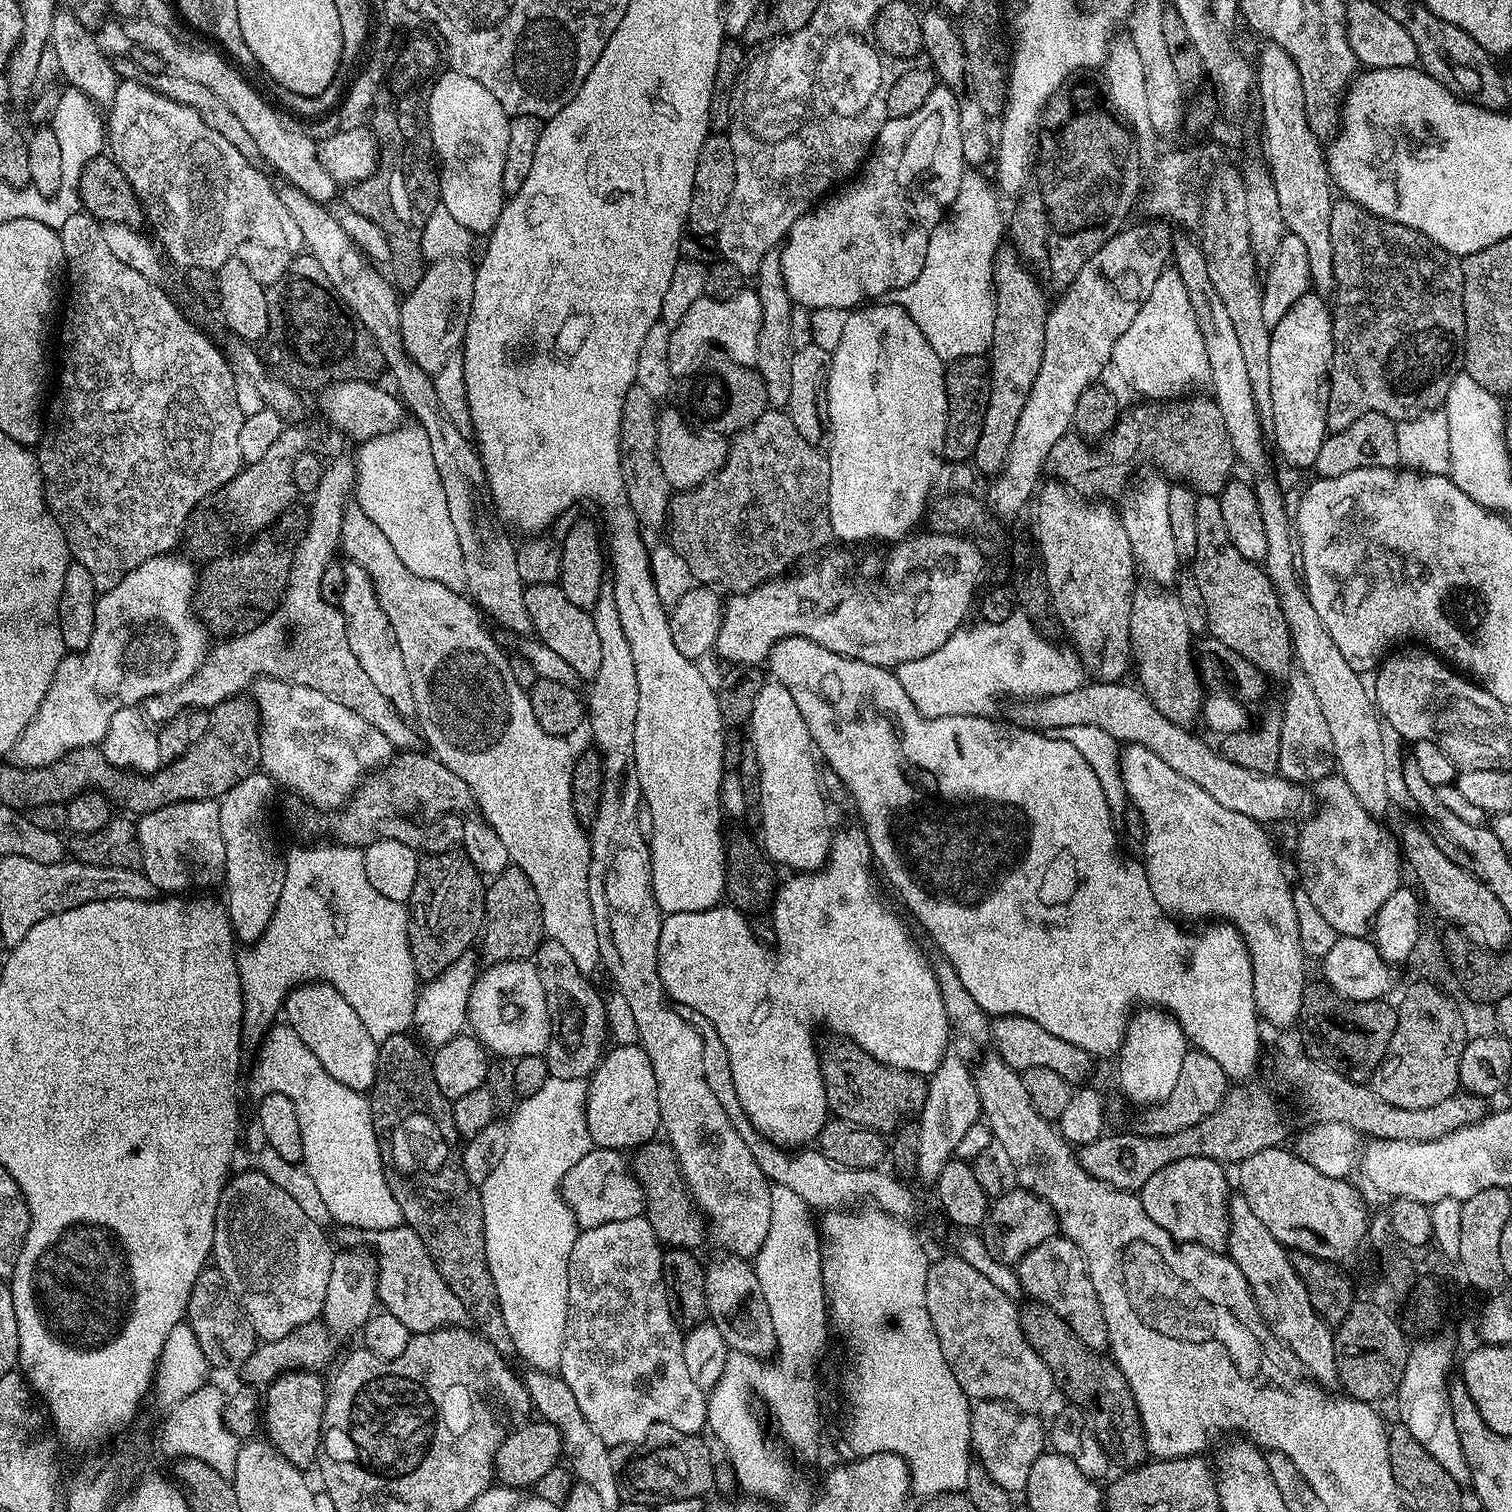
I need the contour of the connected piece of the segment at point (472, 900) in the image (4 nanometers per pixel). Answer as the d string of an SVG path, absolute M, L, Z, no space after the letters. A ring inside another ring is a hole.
M438 852L421 859L414 890L406 901L408 941L416 975L421 981L442 974L461 954L469 951L475 936L477 939L484 918L485 885L480 880L481 873L464 854Z

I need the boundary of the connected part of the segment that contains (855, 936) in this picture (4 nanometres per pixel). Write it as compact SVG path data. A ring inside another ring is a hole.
M863 827L844 828L841 832L839 829L832 837L832 853L828 855L828 862L824 867L816 869L815 872L789 875L789 880L785 884L783 881L777 887L775 897L770 905L771 912L773 911L773 922L780 924L780 929L776 932L777 952L768 953L756 941L751 926L744 921L747 920L745 913L732 906L727 906L728 908L717 906L701 912L667 914L663 917L664 925L658 938L658 974L662 978L665 993L677 1005L685 1004L685 1006L680 1006L685 1009L693 1008L694 1011L701 1012L716 1027L714 1036L722 1040L722 1045L726 1048L726 1054L729 1055L734 1087L738 1092L739 1101L742 1102L742 1110L746 1110L750 1122L767 1140L773 1140L775 1144L789 1150L811 1145L808 1143L811 1140L813 1143L819 1137L822 1126L830 1119L824 1079L820 1073L820 1052L818 1051L818 1044L816 1048L816 1040L812 1037L812 1028L808 1024L824 1023L832 1031L832 1034L837 1037L847 1038L862 1050L869 1052L870 1055L887 1058L894 1062L896 1067L905 1068L908 1072L921 1074L936 1072L949 1051L950 1025L946 1018L946 1006L942 1002L942 990L938 990L933 965L930 960L928 964L927 958L916 949L915 942L908 937L908 932L904 929L903 922L896 917L895 910L886 901L880 900L879 894L876 893L876 884L872 881L872 872L868 869L870 866L873 867L873 864L872 847Z

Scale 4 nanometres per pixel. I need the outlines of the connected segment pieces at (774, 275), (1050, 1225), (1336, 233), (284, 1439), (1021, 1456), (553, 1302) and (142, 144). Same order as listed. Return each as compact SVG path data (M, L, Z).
M779 251L766 254L762 258L762 266L754 277L754 290L758 294L758 302L762 306L762 322L758 330L758 354L755 369L766 386L766 398L769 405L787 405L790 398L790 362L794 358L797 345L792 344L792 308L794 302L786 290L786 282L782 278L782 262Z
M1019 1186L1009 1187L989 1203L982 1225L986 1250L990 1250L994 1258L1010 1265L1015 1265L1027 1252L1034 1250L1034 1246L1046 1242L1051 1236L1057 1235L1057 1232L1054 1210L1041 1196Z
M1340 198L1333 203L1330 210L1330 230L1326 237L1328 248L1332 251L1332 280L1336 283L1336 289L1330 295L1330 311L1332 313L1332 361L1330 362L1330 370L1328 371L1328 413L1326 414L1326 422L1328 423L1329 433L1341 432L1346 430L1346 426L1350 426L1350 422L1355 422L1357 418L1362 418L1362 414L1370 414L1377 412L1386 418L1397 422L1414 419L1416 416L1422 415L1424 412L1443 409L1444 400L1450 394L1450 386L1454 382L1454 378L1461 375L1462 357L1464 355L1464 335L1466 334L1466 322L1464 321L1464 303L1462 302L1462 294L1464 293L1464 279L1462 278L1462 270L1460 269L1460 260L1447 252L1442 246L1438 246L1430 238L1426 238L1426 234L1422 234L1418 230L1414 230L1410 226L1402 226L1398 222L1390 222L1381 216L1375 216L1373 212L1368 212L1360 204L1355 204L1353 200Z
M287 1372L267 1385L268 1400L262 1404L262 1420L268 1426L266 1439L276 1447L286 1462L297 1466L315 1465L320 1455L320 1438L324 1430L324 1404L328 1401L326 1384L319 1380L316 1372Z
M977 1400L972 1404L970 1414L971 1451L975 1459L981 1464L990 1478L998 1482L1009 1494L1023 1493L1026 1482L1030 1478L1030 1466L1039 1458L1046 1448L1046 1428L1040 1425L1039 1415L1030 1412L1021 1412L1011 1404L1002 1400Z
M549 1078L546 1086L538 1090L538 1094L530 1094L523 1097L517 1103L510 1116L508 1129L510 1130L510 1146L506 1146L506 1155L502 1162L494 1166L490 1178L486 1178L484 1184L479 1185L482 1198L482 1214L484 1215L484 1241L486 1242L486 1262L490 1266L490 1274L494 1278L494 1286L498 1290L498 1302L502 1306L502 1318L506 1318L506 1328L510 1330L510 1338L516 1347L515 1355L525 1360L529 1369L538 1369L544 1372L559 1373L562 1362L562 1346L566 1334L566 1322L568 1321L568 1263L570 1262L570 1250L574 1250L574 1242L578 1235L578 1225L572 1208L564 1201L564 1195L560 1193L560 1180L582 1158L591 1152L594 1145L590 1138L590 1130L586 1126L586 1106L588 1105L588 1086L584 1080L574 1078Z
M124 78L117 83L114 102L107 109L108 116L106 112L106 144L110 149L112 161L120 167L122 174L126 174L130 186L134 186L134 194L144 206L147 223L149 225L152 223L152 228L156 231L155 239L158 241L159 247L163 249L166 256L166 251L168 251L167 259L181 264L181 269L184 270L190 268L215 268L218 270L222 266L222 262L235 256L238 246L242 246L242 242L251 240L263 242L265 246L278 246L278 250L286 250L290 254L299 253L304 248L302 230L298 230L298 222L294 222L294 218L290 218L290 210L286 210L286 206L282 206L279 191L275 187L272 189L271 182L256 169L257 165L253 161L247 160L242 154L238 154L238 149L230 146L230 142L226 142L226 138L222 138L222 134L218 134L218 130L210 130L210 126L206 126L203 118L194 110L190 110L190 106L184 106L182 102L174 102L149 88L147 83L140 81L139 84L138 81L139 79L136 78Z

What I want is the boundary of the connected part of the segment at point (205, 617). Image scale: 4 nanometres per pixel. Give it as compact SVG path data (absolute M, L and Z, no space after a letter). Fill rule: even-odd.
M296 506L289 508L280 515L270 530L255 533L253 540L256 541L245 552L233 551L227 556L221 556L219 560L209 560L203 565L196 581L198 615L213 633L235 633L243 620L248 626L260 624L280 605L280 597L288 589L288 579L292 577L296 546L308 525L307 511L299 512L298 509ZM243 576L244 592L238 585L232 584Z

